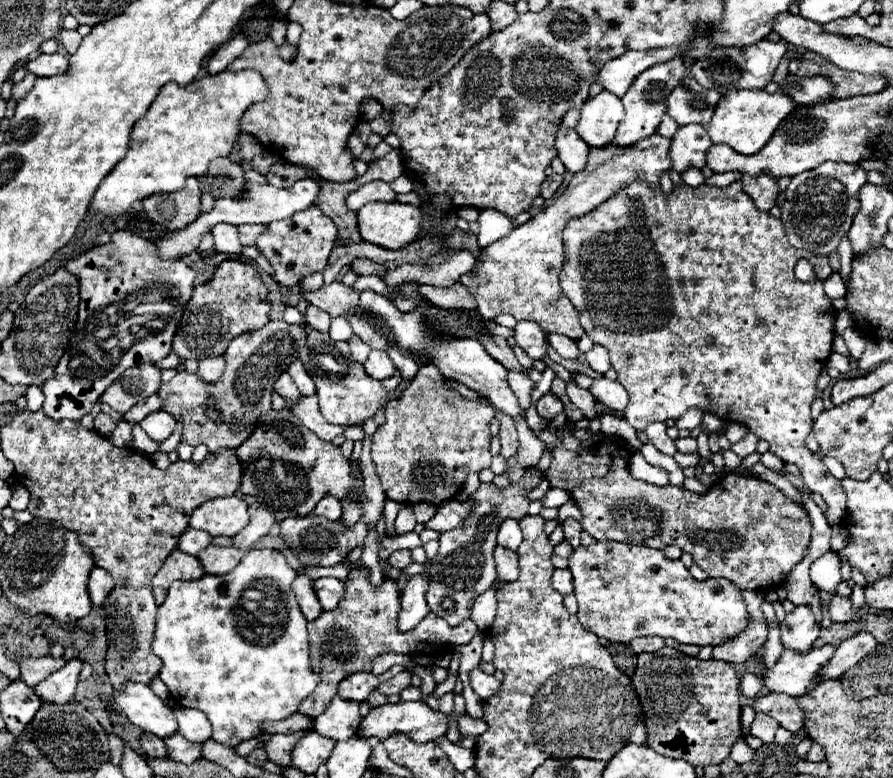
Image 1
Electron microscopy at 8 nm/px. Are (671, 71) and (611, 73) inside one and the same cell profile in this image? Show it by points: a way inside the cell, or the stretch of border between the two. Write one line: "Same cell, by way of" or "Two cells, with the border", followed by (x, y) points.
Two cells, with the border (621, 97), (628, 91), (628, 88), (631, 88), (632, 82), (644, 70), (648, 70), (648, 68), (656, 64), (666, 63), (677, 57), (683, 57)

